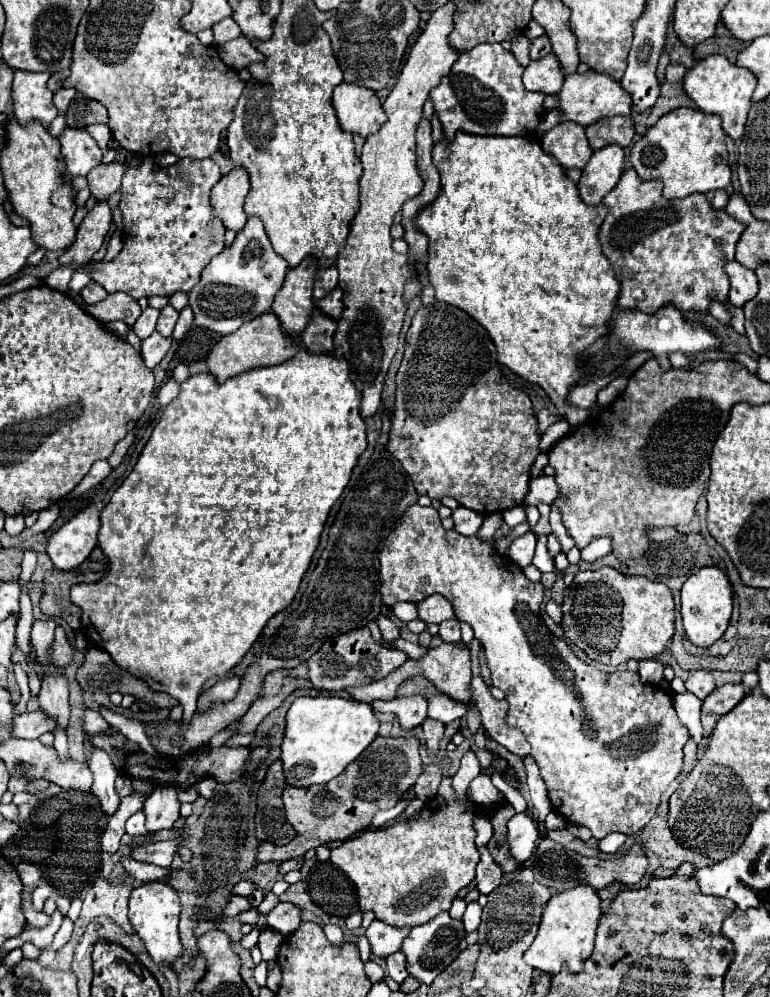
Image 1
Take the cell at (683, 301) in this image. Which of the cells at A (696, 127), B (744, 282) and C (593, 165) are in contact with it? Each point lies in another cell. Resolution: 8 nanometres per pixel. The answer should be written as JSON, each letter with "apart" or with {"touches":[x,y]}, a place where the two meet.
{"A":{"touches":[662,186]},"B":{"touches":[727,278]},"C":{"touches":[613,187]}}

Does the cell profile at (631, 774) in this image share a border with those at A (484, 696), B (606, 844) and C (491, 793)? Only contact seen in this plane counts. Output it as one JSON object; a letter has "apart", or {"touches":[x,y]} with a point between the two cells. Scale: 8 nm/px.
{"A":{"touches":[516,727]},"B":{"touches":[613,832]},"C":"apart"}

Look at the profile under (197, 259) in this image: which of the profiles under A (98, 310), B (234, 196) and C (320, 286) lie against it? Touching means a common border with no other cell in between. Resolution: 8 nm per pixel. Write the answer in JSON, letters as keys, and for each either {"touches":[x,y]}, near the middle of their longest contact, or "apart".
{"A":{"touches":[126,293]},"B":{"touches":[211,205]},"C":"apart"}

